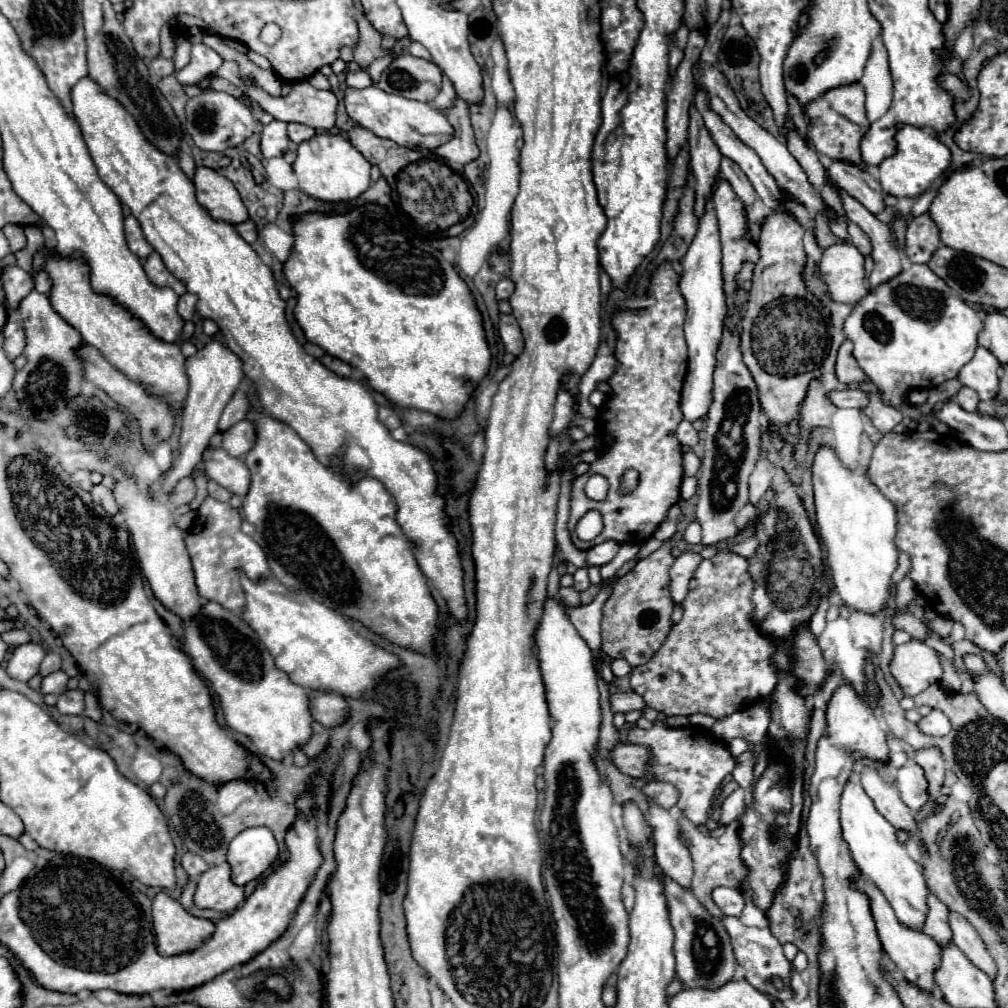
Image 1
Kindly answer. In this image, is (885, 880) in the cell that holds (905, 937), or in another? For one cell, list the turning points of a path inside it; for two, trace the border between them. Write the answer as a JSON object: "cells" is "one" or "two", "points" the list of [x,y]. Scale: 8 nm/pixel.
{"cells":"two","points":[[859,872],[862,872],[870,881],[873,881],[876,887],[882,891],[900,923],[922,930]]}

